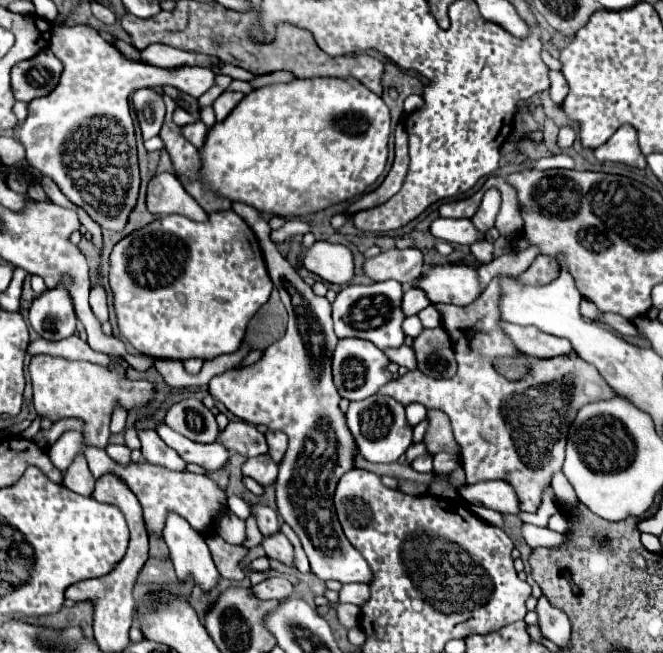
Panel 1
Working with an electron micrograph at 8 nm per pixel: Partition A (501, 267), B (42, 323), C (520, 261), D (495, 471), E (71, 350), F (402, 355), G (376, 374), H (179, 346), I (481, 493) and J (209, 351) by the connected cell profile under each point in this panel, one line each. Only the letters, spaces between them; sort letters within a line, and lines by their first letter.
A C
B
D
E
F
G
H J
I

